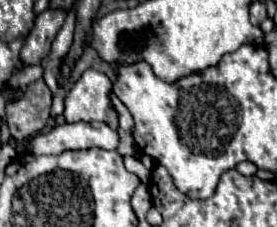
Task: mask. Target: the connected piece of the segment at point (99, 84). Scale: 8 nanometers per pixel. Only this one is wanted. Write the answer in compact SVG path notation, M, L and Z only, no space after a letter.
M86 69L64 97L66 123L102 121L110 129L118 129L118 113L108 99L110 89L112 81L104 73Z

